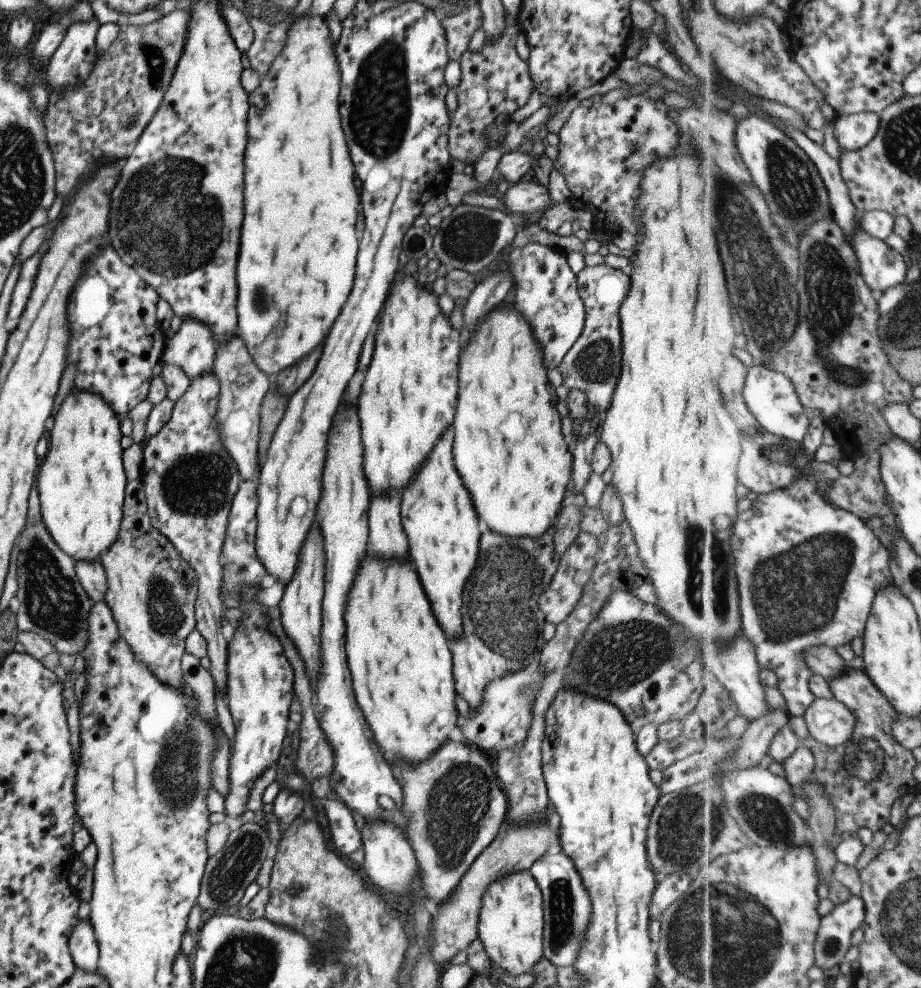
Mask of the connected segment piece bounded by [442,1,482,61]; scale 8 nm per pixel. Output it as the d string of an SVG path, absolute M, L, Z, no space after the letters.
M472 1L461 13L442 19L447 36L447 53L450 61L458 61L461 54L468 49L473 32L478 27L482 27L481 16L482 11L478 1Z

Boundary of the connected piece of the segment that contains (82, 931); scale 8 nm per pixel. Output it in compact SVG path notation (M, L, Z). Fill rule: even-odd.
M84 919L74 925L69 936L69 949L78 969L96 970L98 962L98 944L93 926Z

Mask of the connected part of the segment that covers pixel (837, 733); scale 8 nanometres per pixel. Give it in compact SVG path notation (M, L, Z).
M836 696L817 698L805 718L813 738L833 748L846 746L857 729L857 716Z

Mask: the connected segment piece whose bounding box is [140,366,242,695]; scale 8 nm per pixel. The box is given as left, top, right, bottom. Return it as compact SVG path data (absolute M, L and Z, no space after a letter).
M213 366L209 371L191 380L188 390L175 402L168 422L164 423L158 434L142 442L143 461L140 479L145 490L147 513L152 526L174 545L181 558L196 571L199 591L195 604L195 628L207 642L207 656L211 660L209 671L215 686L225 695L228 642L222 635L222 620L226 609L220 599L219 590L223 579L222 552L229 526L229 512L242 478L236 462L224 448L219 435L219 424L216 420L219 390L220 381L213 372Z

